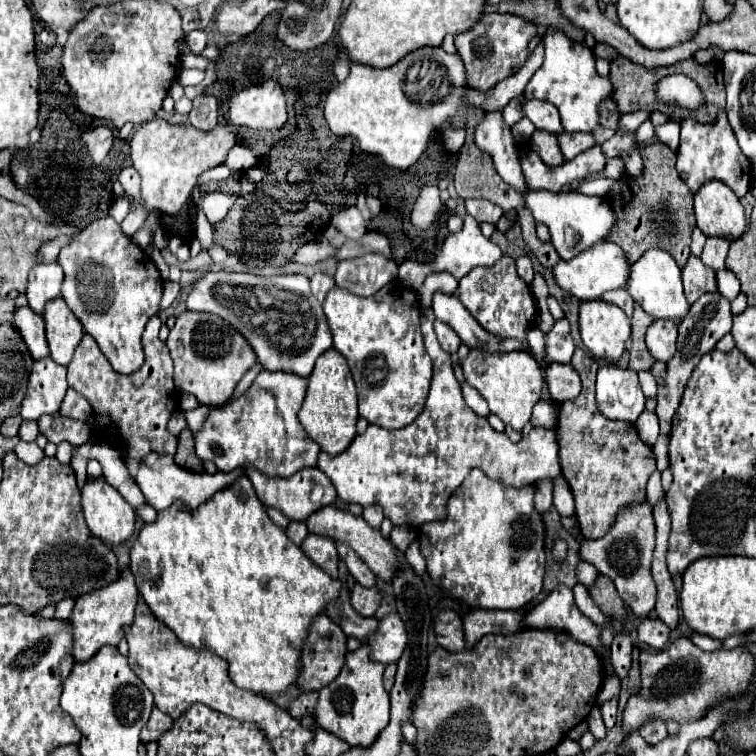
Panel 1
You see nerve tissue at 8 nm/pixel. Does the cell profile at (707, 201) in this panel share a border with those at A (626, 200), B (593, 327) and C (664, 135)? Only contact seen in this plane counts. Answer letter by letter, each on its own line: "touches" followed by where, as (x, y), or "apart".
A: touches (694, 211)
B: apart
C: apart

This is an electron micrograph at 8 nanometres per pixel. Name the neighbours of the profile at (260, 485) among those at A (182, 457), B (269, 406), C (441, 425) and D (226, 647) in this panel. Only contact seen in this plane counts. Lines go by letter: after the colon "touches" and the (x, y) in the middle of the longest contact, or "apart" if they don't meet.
A: apart
B: touches (277, 477)
C: touches (329, 480)
D: touches (255, 491)

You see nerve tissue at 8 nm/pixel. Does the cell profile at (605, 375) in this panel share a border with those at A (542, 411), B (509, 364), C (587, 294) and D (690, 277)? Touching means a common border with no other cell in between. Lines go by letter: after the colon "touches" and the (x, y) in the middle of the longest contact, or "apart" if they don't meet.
A: apart
B: apart
C: apart
D: apart

